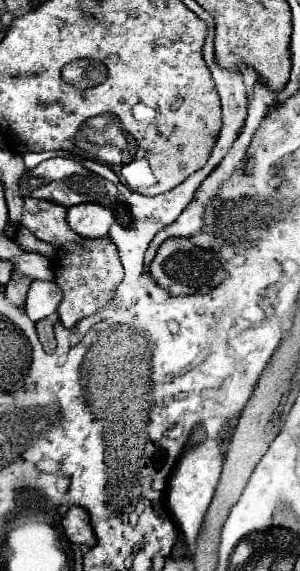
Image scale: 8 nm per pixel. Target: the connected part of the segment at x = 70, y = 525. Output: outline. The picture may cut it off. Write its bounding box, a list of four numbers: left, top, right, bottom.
[62,505,96,547]

